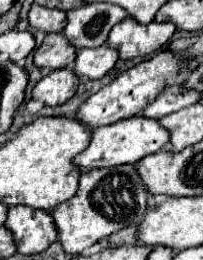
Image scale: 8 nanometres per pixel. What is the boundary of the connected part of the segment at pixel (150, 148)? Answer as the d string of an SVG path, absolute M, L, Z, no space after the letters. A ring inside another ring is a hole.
M133 116L133 118L127 118L127 120L119 120L119 122L111 124L111 126L95 128L93 134L91 134L89 146L81 154L75 156L73 164L79 170L135 164L143 156L149 156L149 154L155 154L155 152L167 148L167 144L169 144L169 132L157 120L143 118L143 116Z

